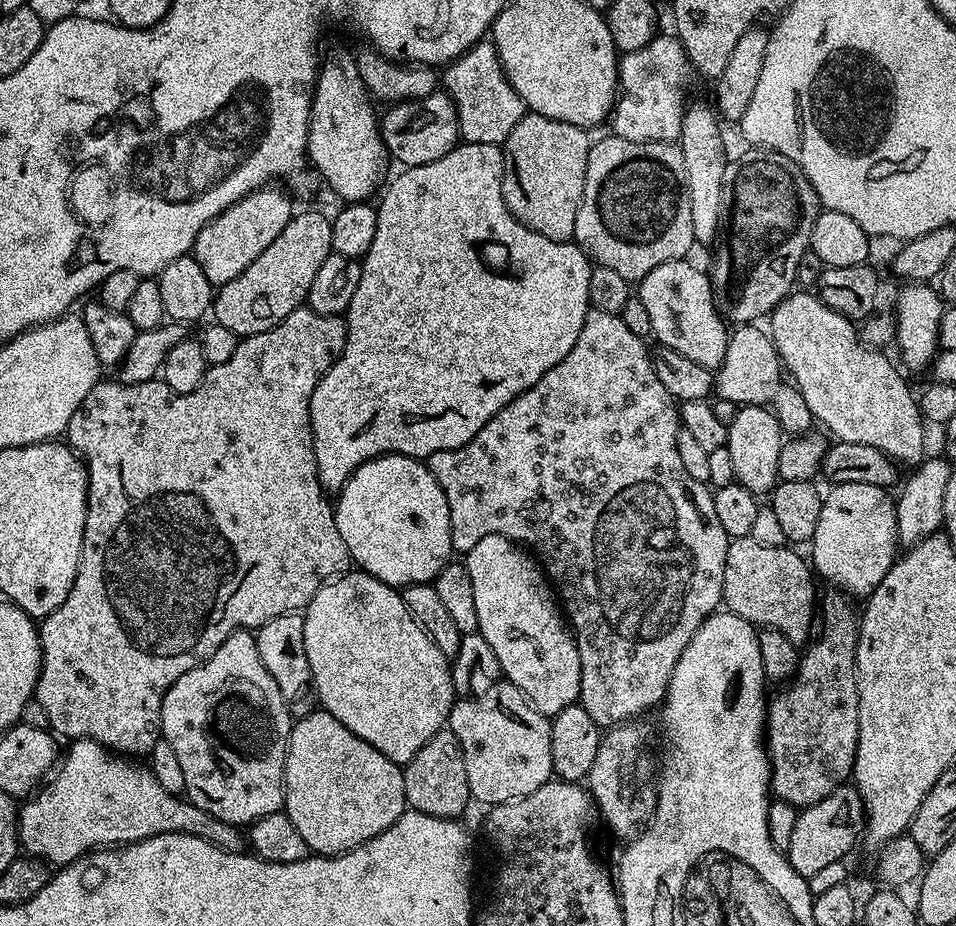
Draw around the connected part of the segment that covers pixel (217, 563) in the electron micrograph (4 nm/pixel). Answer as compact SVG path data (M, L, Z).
M301 306L286 314L286 318L270 330L243 337L234 355L226 362L211 365L204 380L192 392L175 392L163 379L157 378L141 384L97 382L90 394L86 394L80 409L70 418L66 433L68 447L86 461L88 469L88 505L80 565L66 602L38 624L40 677L34 700L46 710L48 728L57 737L97 740L105 748L132 758L140 758L143 752L144 755L151 753L152 747L162 739L160 715L164 695L182 674L209 660L230 633L255 630L270 622L270 618L307 608L323 584L353 567L352 555L346 550L346 542L342 542L342 534L338 534L333 501L320 485L310 422L310 398L316 383L343 354L347 337L348 322L344 316L327 316Z

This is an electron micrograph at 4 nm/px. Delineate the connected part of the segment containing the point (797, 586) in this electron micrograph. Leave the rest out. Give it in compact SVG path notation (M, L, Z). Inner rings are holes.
M744 534L737 540L735 537L726 550L726 566L722 578L722 590L724 591L722 600L727 611L734 613L735 616L742 617L753 626L778 630L782 634L786 634L786 638L790 638L792 644L800 646L809 639L810 633L808 631L811 628L813 631L814 621L818 616L818 592L816 596L816 588L812 585L811 580L814 572L809 561L805 557L804 561L796 552L799 551L788 546L783 548L762 546L751 534Z

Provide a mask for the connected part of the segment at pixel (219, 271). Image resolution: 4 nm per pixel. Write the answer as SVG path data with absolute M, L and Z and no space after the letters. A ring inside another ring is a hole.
M265 187L257 188L244 199L234 202L222 214L215 216L211 225L196 235L191 255L196 257L213 286L238 278L242 270L246 270L246 266L250 266L254 258L262 254L262 250L266 250L266 246L274 242L274 238L278 238L278 234L282 234L282 230L292 219L294 212L280 212L280 208L264 208L264 200L276 200L276 196L268 196Z

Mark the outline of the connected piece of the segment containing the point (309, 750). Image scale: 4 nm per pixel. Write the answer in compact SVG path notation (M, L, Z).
M313 710L310 715L301 716L293 723L292 733L288 736L288 753L284 759L283 811L287 812L290 822L294 822L294 826L298 826L298 834L302 834L309 853L321 856L341 856L342 853L354 850L370 838L382 834L382 830L394 826L394 822L405 810L406 790L404 789L404 769L401 765L394 763L390 758L386 758L386 754L374 750L374 746L370 746L370 742L362 742L362 738L358 738L358 734L346 730L346 726L342 726L342 722L338 722L338 718L334 718L329 712Z

